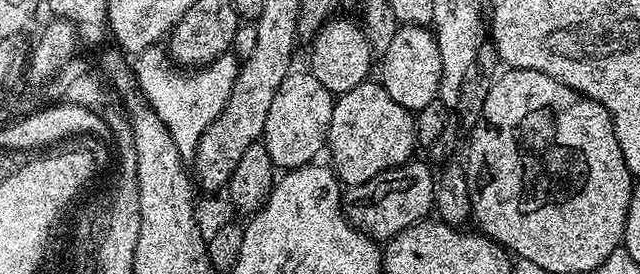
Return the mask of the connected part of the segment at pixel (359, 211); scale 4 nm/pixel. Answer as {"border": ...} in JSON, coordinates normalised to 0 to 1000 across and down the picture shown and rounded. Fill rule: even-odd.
{"border":[[[638,584],[614,620],[578,650],[570,672],[536,693],[539,777],[556,839],[566,839],[588,876],[609,876],[633,832],[663,807],[675,777],[683,635],[680,620],[672,620],[675,609],[666,588],[648,588]],[[670,774],[672,781],[667,781]]]}

